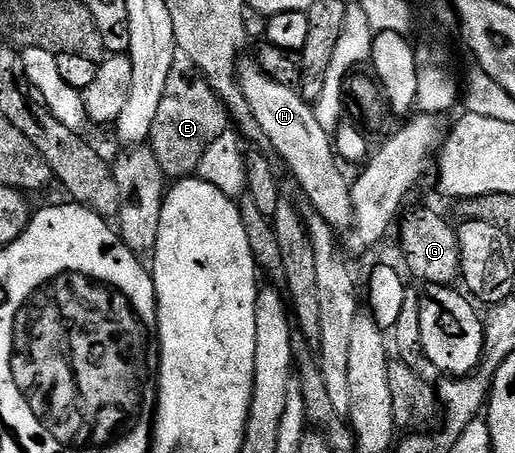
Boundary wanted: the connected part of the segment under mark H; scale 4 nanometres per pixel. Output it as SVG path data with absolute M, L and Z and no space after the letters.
M242 62L237 71L239 86L241 87L245 99L249 103L249 109L254 121L261 132L267 136L269 144L275 148L274 156L287 164L287 169L291 173L295 173L295 181L303 188L305 196L311 200L311 205L318 216L324 217L336 231L346 231L351 228L355 220L355 212L353 211L353 199L351 198L352 182L347 181L345 174L339 170L340 162L337 160L335 146L333 144L332 134L325 131L325 127L321 127L321 123L317 123L317 115L315 114L312 102L305 100L303 94L298 88L290 85L277 83L276 80L269 78L260 70L256 62Z

